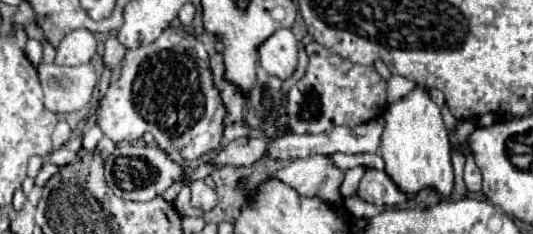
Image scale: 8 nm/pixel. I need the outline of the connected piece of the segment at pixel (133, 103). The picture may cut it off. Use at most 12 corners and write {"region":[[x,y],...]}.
{"region":[[201,40],[127,50],[97,126],[151,132],[175,162],[221,146],[227,108]]}

